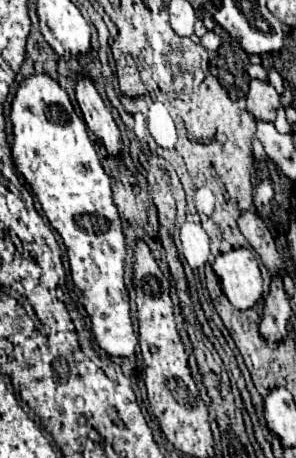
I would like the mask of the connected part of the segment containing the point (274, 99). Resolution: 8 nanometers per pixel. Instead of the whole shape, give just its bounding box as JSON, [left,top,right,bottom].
[245,80,280,122]

